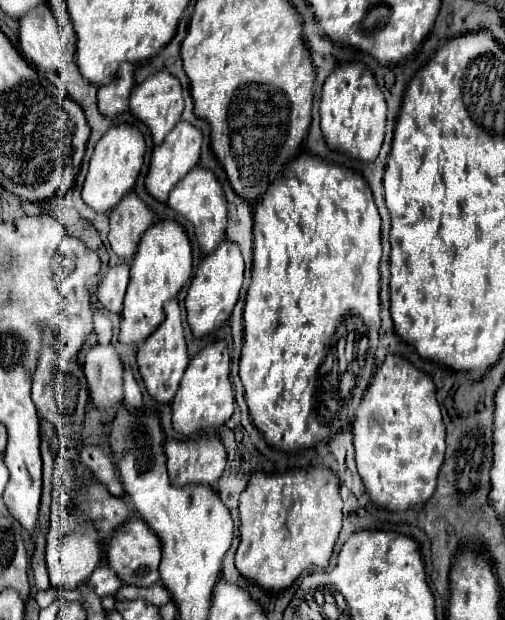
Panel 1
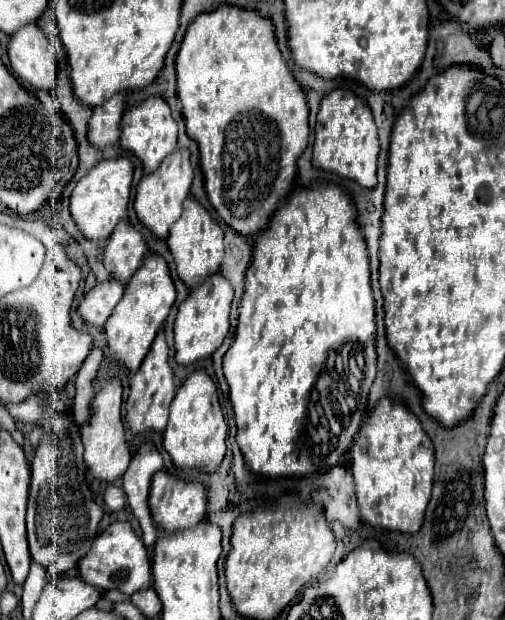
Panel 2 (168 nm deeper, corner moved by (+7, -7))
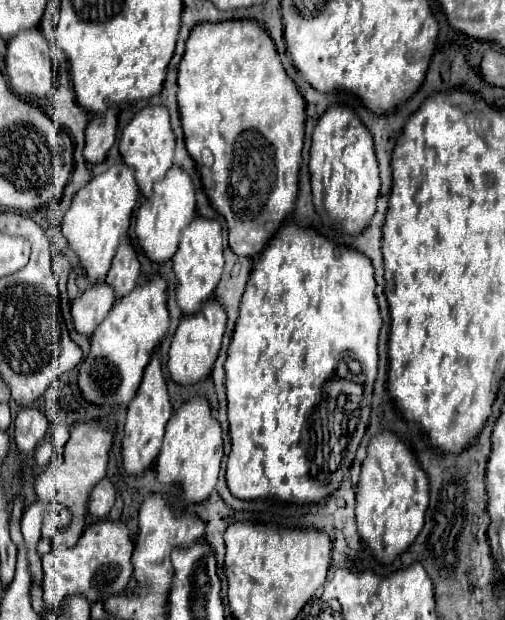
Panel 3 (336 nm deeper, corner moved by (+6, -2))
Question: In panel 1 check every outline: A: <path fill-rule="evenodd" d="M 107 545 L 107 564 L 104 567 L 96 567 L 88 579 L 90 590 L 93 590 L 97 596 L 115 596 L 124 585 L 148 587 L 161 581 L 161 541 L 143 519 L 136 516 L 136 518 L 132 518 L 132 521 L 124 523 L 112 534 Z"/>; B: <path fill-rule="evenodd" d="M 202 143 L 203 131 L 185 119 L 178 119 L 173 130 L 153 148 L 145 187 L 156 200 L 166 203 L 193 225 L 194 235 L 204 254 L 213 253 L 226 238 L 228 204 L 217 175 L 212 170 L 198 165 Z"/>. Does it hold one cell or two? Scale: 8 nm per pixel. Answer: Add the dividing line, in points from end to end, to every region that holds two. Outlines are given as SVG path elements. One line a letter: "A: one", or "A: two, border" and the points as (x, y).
A: two, border (107, 564), (116, 574), (124, 584)
B: two, border (197, 165), (170, 190), (165, 200), (166, 202)

